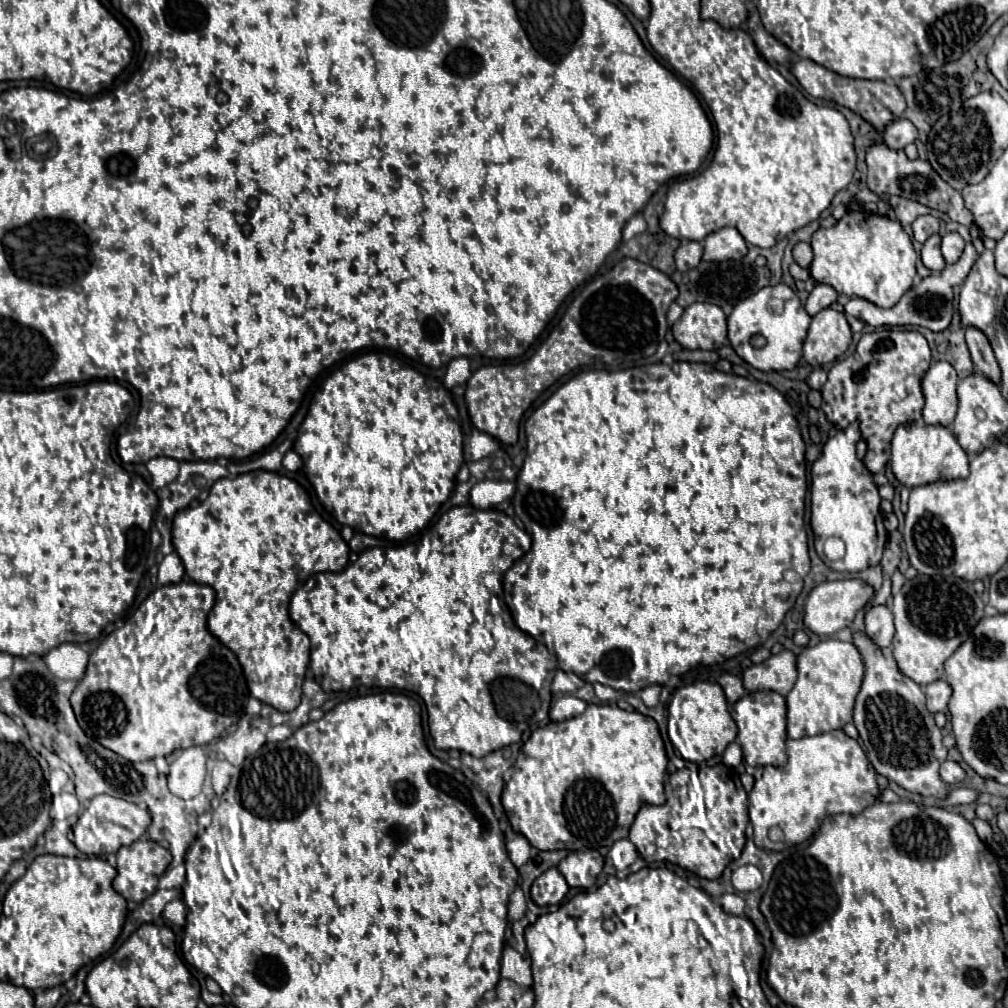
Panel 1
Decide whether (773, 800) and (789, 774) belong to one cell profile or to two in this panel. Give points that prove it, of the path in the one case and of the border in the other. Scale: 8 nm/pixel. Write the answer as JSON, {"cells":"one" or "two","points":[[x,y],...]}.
{"cells":"one","points":[[779,790]]}

